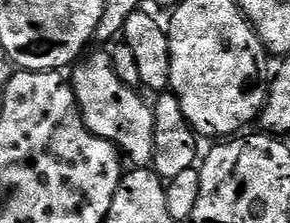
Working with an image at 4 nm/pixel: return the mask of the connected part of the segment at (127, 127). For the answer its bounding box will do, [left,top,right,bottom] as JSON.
[70,52,154,166]

